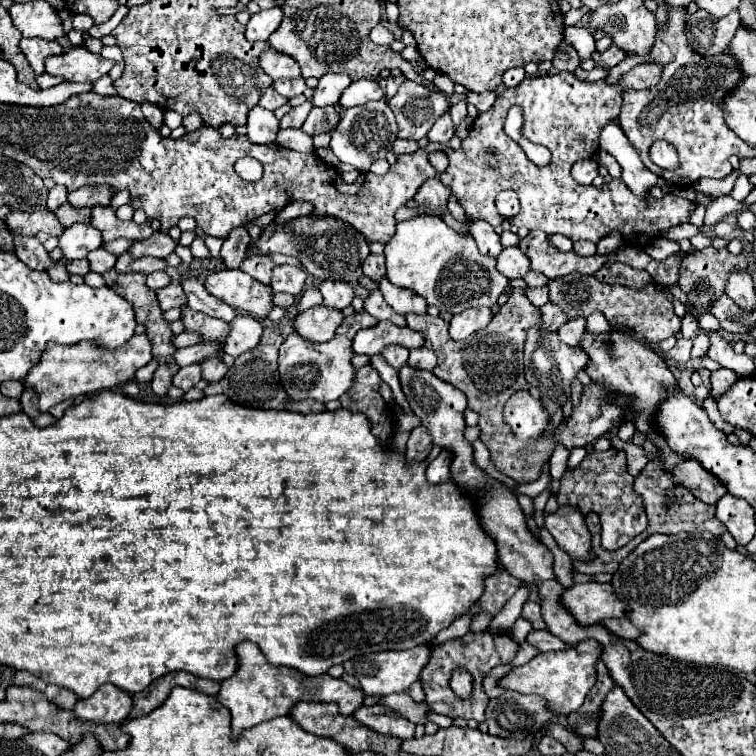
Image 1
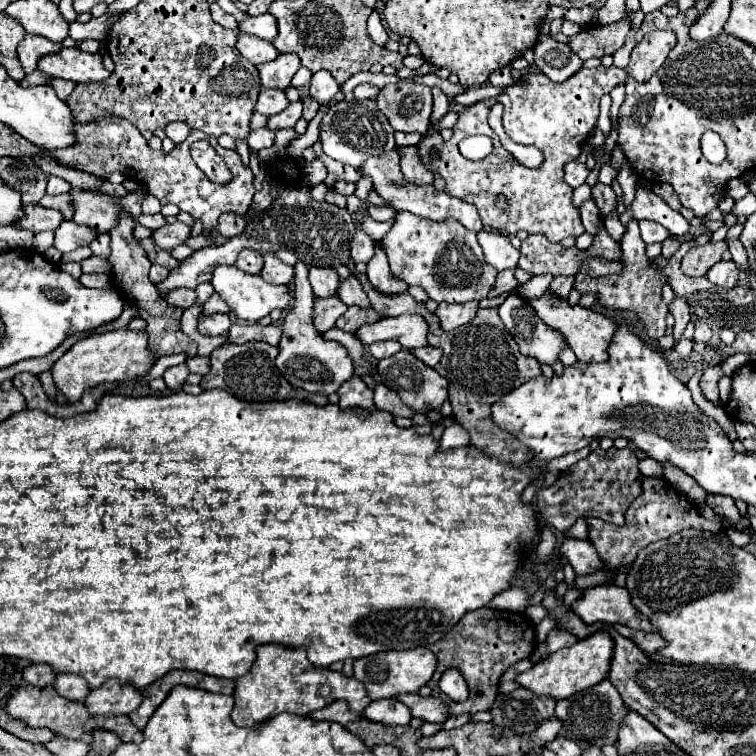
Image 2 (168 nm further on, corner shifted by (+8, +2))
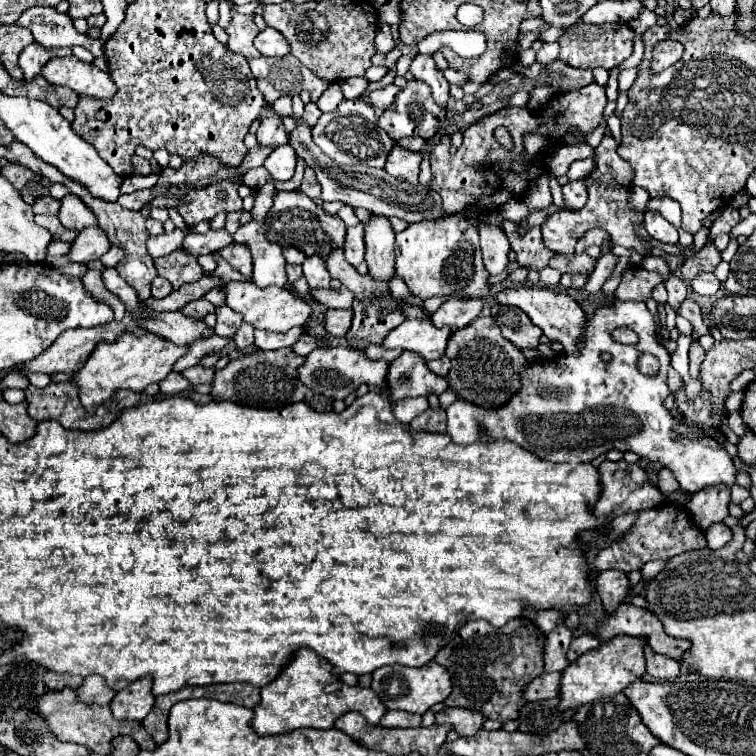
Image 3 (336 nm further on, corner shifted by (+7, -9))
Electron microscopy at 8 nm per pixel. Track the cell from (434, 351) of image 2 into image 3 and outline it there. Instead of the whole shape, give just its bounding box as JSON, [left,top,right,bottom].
[428,356,450,376]

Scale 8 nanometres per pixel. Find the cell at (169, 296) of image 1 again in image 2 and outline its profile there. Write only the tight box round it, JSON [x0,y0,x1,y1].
[165,289,197,309]

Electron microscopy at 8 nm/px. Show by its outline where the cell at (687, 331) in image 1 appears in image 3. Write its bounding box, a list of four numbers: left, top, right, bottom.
[642,254,670,280]

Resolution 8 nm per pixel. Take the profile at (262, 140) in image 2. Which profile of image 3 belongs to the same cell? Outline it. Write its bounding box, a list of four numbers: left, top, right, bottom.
[264,144,296,180]

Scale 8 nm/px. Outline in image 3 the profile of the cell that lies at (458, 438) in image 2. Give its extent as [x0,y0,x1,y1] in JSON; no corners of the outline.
[446,300,736,492]

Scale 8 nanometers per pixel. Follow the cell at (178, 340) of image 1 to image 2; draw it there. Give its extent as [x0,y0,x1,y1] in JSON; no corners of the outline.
[203,293,231,315]

